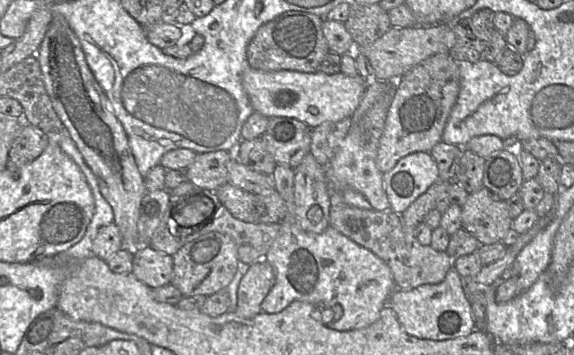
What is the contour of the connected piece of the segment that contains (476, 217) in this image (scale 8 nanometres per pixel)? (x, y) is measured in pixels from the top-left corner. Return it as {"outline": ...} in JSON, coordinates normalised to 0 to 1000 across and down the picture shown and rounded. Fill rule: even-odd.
{"outline":[[[848,530],[817,544],[812,569],[803,580],[805,645],[822,659],[836,690],[869,685],[890,645],[894,617],[887,603],[883,566],[864,555]]]}

